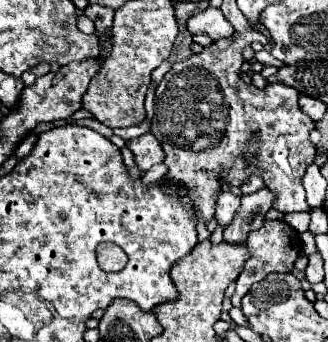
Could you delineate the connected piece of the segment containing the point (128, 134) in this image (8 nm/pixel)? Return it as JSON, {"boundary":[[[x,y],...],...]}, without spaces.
{"boundary":[[[145,119],[141,125],[131,126],[128,128],[116,128],[113,132],[125,141],[129,141],[143,135],[143,133],[147,133],[149,129],[151,129],[151,121]]]}

